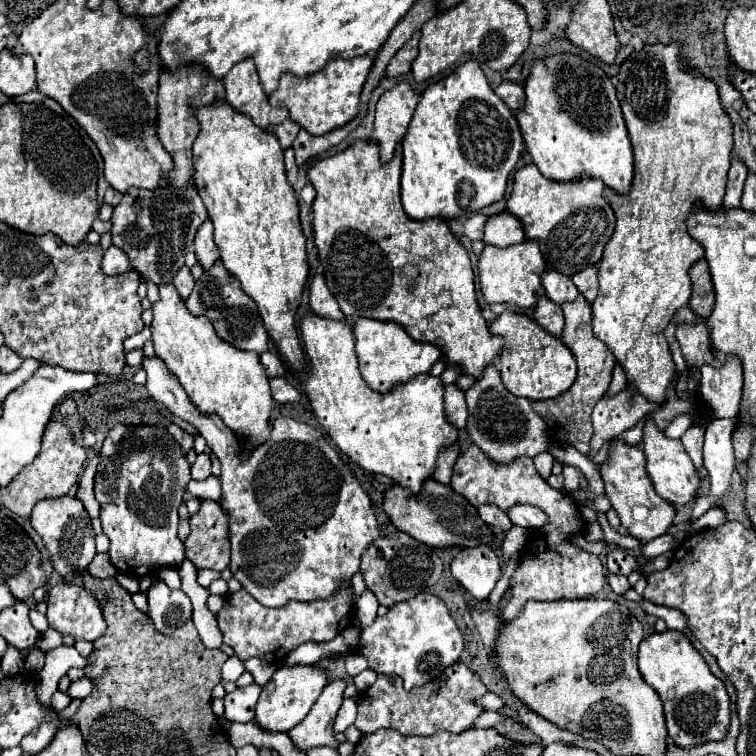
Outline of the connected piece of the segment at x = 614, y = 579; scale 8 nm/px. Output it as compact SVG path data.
M608 573L608 583L610 583L610 587L612 587L612 591L614 591L616 595L624 595L624 593L630 589L626 575L614 575L614 573Z

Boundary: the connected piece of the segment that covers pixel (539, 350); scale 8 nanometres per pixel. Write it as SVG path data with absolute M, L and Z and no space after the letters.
M504 311L490 323L490 333L504 339L504 349L500 351L500 377L504 387L526 399L552 399L570 389L576 379L576 359L572 351L562 343L560 337L544 331L534 319Z

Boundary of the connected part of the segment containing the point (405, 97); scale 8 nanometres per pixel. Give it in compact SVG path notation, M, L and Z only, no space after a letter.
M400 81L376 103L374 139L380 143L380 159L386 163L392 159L396 143L402 141L412 113L416 109L418 95L412 91L408 81Z

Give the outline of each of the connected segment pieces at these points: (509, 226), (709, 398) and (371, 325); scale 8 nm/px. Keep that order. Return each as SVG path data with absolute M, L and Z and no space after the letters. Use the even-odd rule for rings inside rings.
M502 211L502 213L488 217L484 239L482 239L484 243L496 245L496 247L508 247L524 239L526 239L524 225L510 211Z
M728 355L724 365L714 369L700 367L702 395L712 417L736 417L740 411L742 395L742 363L738 357Z
M358 317L354 321L356 353L360 361L360 373L364 381L376 391L388 391L398 383L406 383L416 375L428 373L432 365L442 357L442 351L432 343L414 341L406 329L394 321L376 321Z

